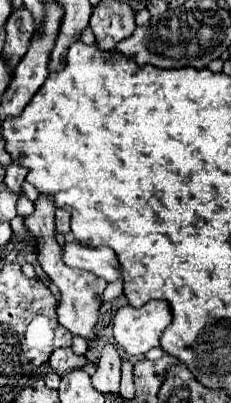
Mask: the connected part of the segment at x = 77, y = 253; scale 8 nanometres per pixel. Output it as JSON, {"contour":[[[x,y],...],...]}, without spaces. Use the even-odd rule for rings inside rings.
{"contour":[[[77,240],[65,242],[61,248],[63,248],[63,262],[67,266],[93,272],[93,274],[105,278],[107,282],[115,282],[117,278],[121,278],[119,262],[111,248],[107,248],[107,246],[91,248]]]}

